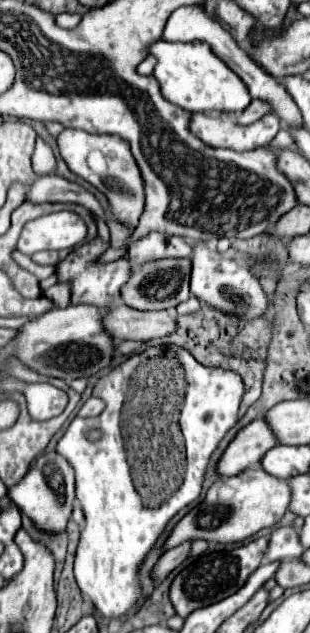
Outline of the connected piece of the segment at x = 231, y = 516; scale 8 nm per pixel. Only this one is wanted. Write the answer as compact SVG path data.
M261 467L247 469L235 477L219 479L215 481L207 493L205 499L195 505L169 533L169 537L163 543L163 553L185 543L185 541L197 541L205 539L209 543L239 543L255 535L257 531L265 527L273 527L283 513L287 511L291 501L291 489L287 481L279 477L271 477Z

